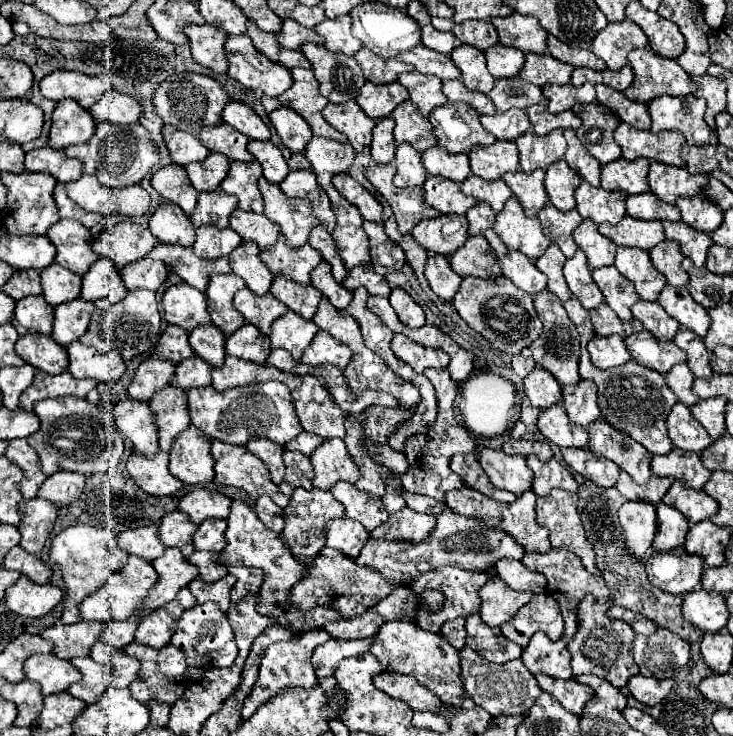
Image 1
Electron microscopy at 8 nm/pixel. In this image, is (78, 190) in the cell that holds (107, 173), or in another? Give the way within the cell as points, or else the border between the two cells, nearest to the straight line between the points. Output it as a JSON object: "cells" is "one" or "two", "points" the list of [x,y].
{"cells":"two","points":[[84,174],[96,176],[97,180],[101,181],[101,184],[107,185],[108,187],[114,189],[121,189],[124,187],[140,184]]}

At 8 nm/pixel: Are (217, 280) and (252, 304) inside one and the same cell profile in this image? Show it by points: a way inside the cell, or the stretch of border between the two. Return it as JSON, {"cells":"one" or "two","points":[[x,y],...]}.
{"cells":"two","points":[[246,288],[236,293],[236,296],[233,300],[233,304],[234,307],[244,316],[244,319],[247,322]]}

